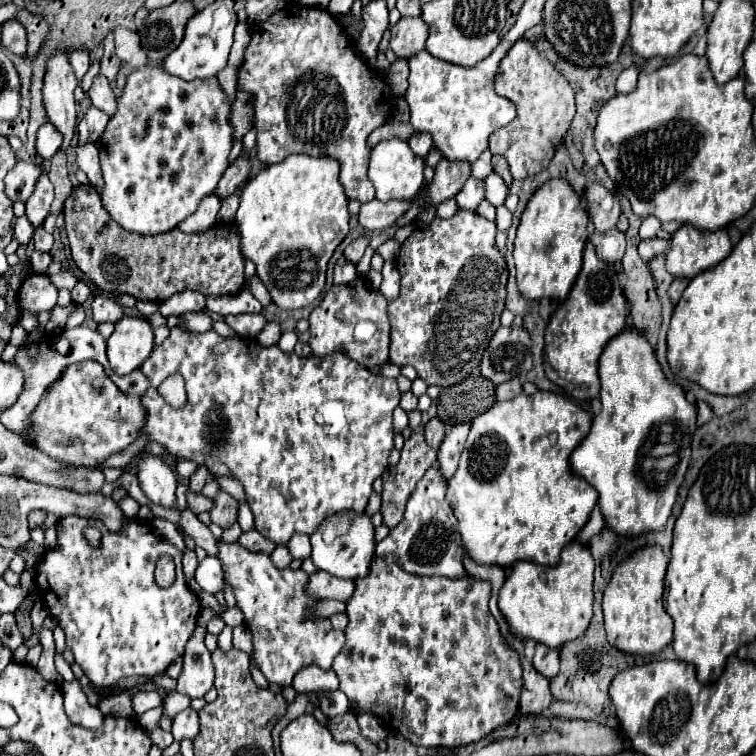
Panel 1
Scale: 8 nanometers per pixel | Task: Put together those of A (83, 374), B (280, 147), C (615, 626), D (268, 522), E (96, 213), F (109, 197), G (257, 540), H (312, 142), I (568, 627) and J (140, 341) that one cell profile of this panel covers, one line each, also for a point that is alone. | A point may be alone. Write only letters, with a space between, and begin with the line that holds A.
A
B H
C
D
E
F
G
I
J

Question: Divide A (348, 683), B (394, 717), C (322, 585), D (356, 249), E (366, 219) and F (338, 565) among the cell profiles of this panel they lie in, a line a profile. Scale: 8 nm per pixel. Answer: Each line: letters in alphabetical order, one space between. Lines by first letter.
A B
C
D
E
F

